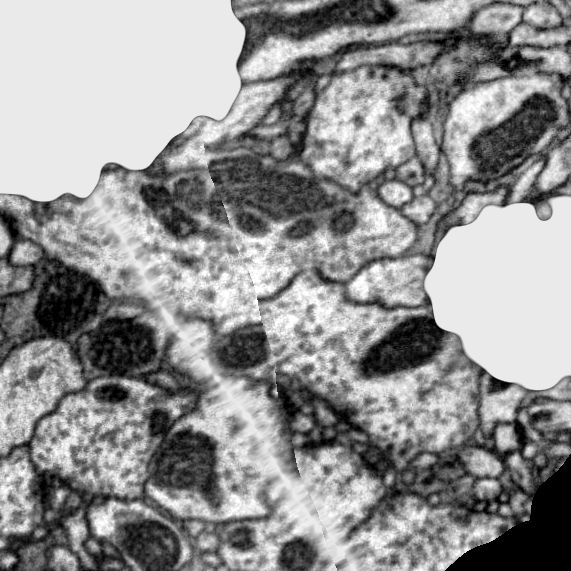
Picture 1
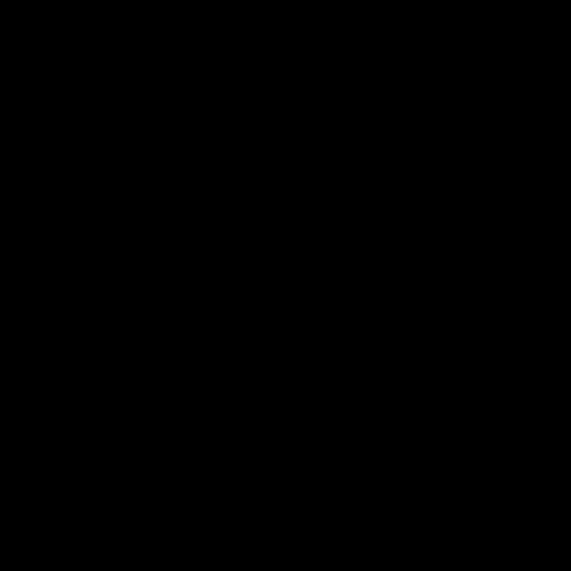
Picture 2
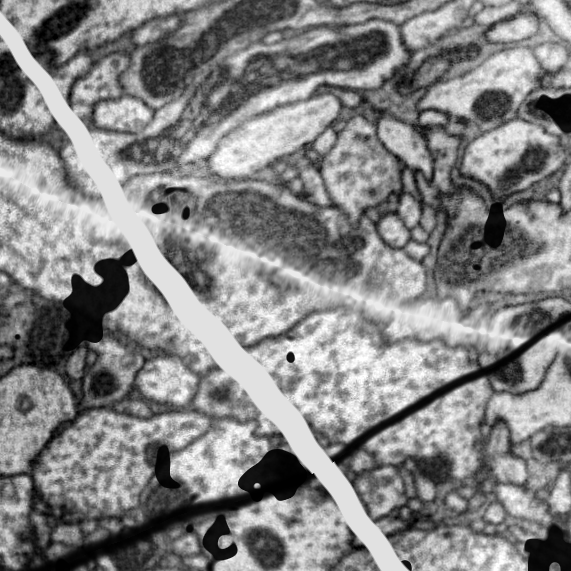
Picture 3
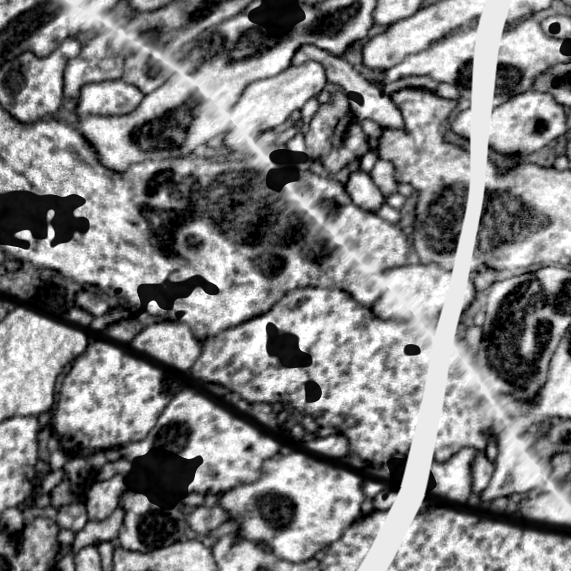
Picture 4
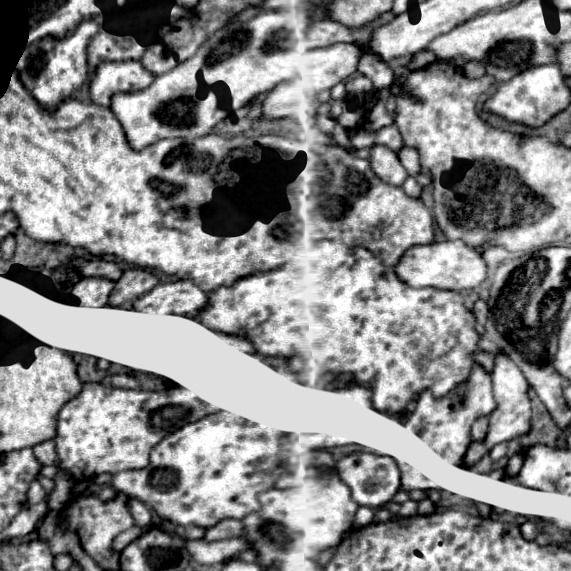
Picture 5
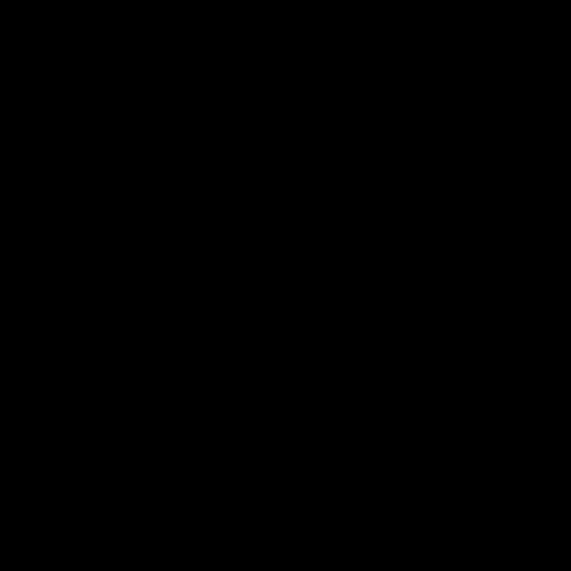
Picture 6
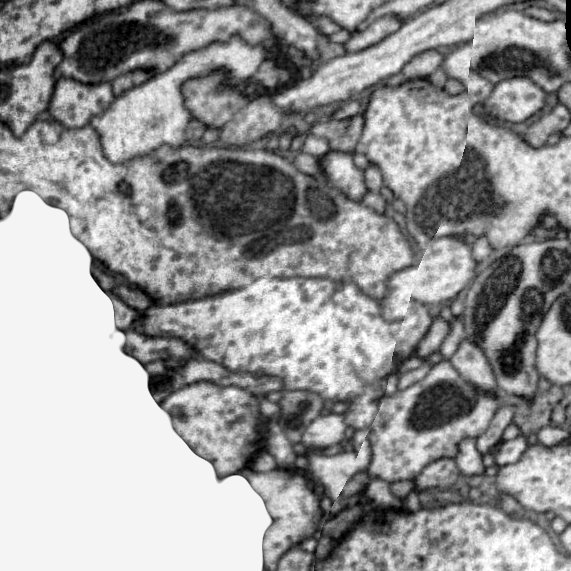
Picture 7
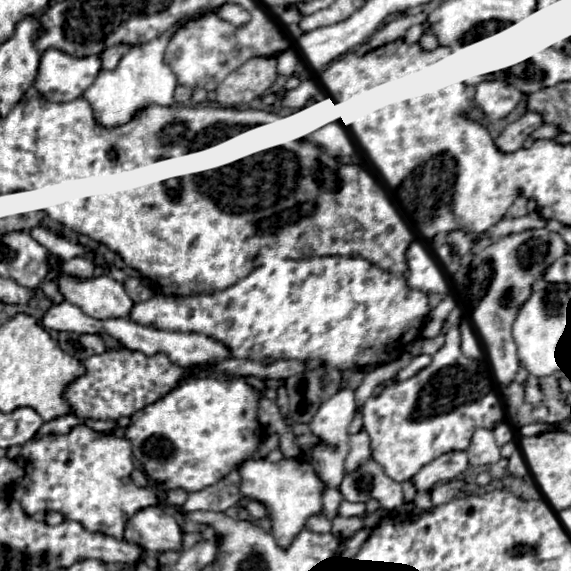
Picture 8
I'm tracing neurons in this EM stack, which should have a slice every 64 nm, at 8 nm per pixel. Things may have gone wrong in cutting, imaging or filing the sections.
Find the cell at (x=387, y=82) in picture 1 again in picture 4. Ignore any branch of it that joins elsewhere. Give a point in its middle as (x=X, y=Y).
(x=334, y=136)

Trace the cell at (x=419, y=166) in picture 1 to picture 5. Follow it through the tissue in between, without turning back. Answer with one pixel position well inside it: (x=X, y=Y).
(x=408, y=156)

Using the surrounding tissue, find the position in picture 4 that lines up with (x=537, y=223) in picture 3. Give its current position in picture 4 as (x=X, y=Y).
(x=537, y=196)

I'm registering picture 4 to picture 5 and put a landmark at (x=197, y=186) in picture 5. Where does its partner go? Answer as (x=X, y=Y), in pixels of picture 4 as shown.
(x=185, y=212)

